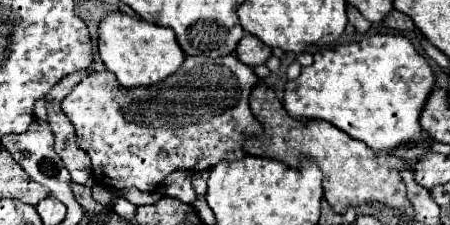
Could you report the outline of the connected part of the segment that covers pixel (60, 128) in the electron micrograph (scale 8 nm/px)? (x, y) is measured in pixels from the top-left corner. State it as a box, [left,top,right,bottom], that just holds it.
[46,71,96,187]

